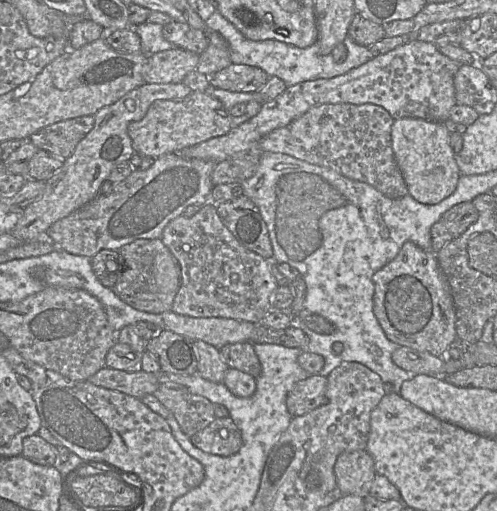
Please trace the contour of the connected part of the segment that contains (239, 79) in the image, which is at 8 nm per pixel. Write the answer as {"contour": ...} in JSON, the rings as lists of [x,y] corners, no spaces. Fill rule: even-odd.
{"contour":[[[234,63],[208,76],[211,88],[232,92],[259,91],[269,79],[268,74],[258,67]]]}

